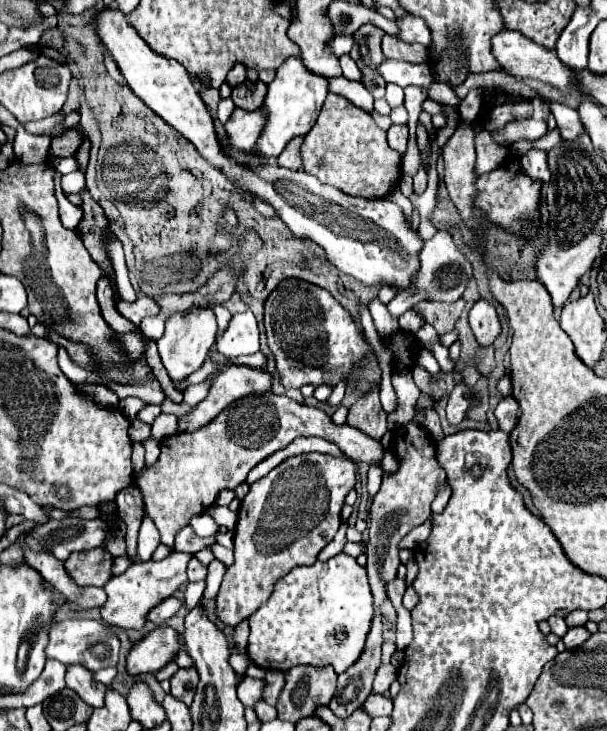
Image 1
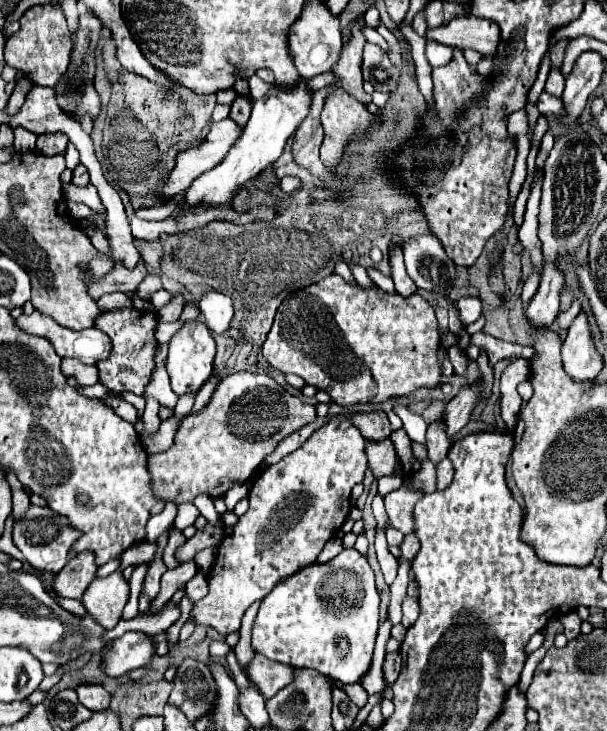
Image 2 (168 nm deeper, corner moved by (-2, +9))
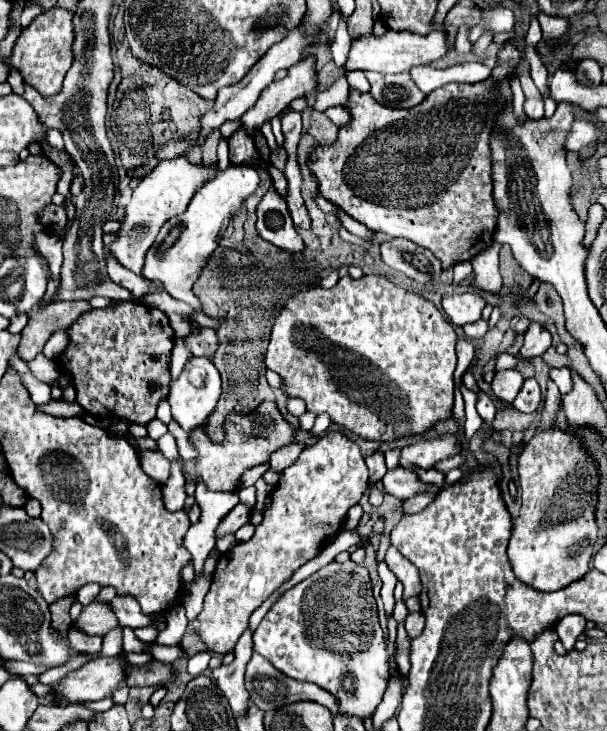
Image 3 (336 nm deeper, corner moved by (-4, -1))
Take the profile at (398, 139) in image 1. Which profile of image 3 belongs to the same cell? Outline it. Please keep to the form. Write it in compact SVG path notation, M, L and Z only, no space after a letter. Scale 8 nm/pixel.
M343 106L329 107L324 114L339 128L348 124L351 120L348 110Z

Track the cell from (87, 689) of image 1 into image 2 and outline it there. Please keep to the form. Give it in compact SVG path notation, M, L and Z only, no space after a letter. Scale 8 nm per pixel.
M80 684L76 692L80 702L92 712L102 712L110 706L110 694L100 684Z

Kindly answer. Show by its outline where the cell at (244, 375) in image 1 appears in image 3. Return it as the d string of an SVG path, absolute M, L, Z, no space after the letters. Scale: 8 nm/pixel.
M142 450L140 458L142 458L142 468L150 478L154 478L160 484L164 484L168 480L170 460L160 450Z

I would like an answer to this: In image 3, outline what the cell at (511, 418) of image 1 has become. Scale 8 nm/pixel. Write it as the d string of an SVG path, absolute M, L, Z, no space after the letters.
M526 378L522 390L518 392L516 400L512 402L512 406L520 412L536 412L540 406L542 394L540 394L540 386L536 382L536 378Z

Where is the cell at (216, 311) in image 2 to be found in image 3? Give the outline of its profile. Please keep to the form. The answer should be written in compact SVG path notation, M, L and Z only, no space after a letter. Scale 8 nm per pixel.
M254 162L246 164L228 164L226 170L220 170L218 176L210 182L206 182L190 200L188 208L176 216L170 218L162 230L156 236L156 242L146 254L146 264L144 264L144 276L148 280L160 282L166 292L192 306L194 310L202 310L200 298L192 292L192 284L196 282L200 268L206 264L206 258L216 250L216 246L222 240L222 234L234 214L240 212L244 200L256 192L260 186L260 166Z

